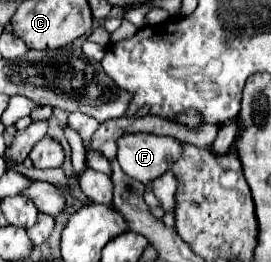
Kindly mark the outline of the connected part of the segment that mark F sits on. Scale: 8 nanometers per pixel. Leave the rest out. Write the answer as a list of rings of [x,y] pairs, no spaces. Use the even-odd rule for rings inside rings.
[[[126,133],[118,137],[116,159],[124,173],[148,183],[164,175],[180,157],[182,143],[154,133]]]

